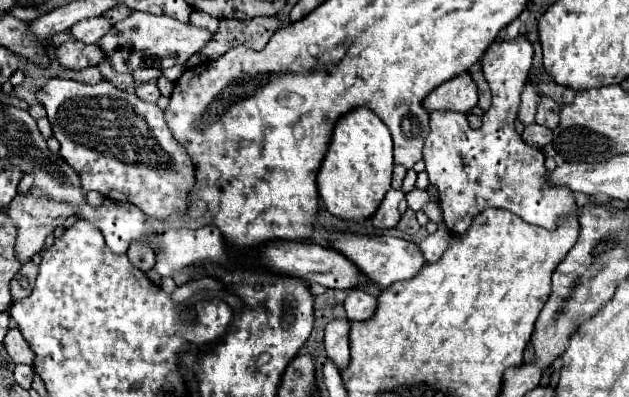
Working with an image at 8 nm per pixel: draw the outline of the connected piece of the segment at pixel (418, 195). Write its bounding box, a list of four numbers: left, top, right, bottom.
[406,189,430,211]

